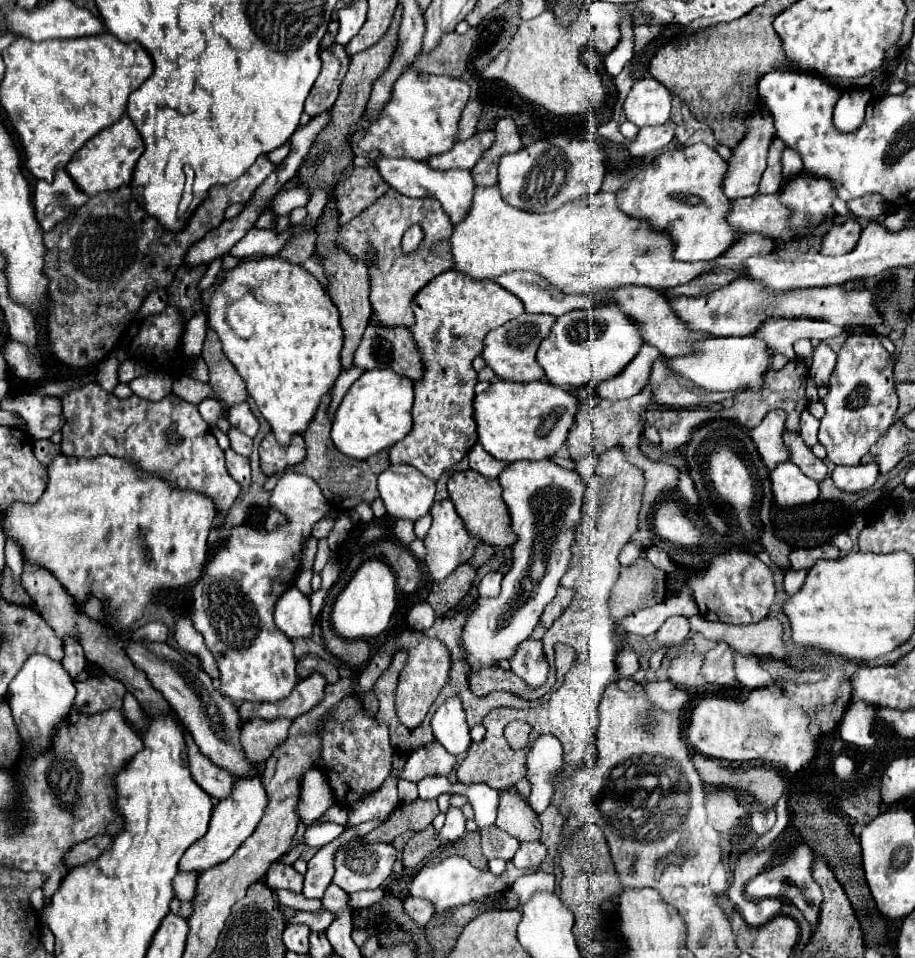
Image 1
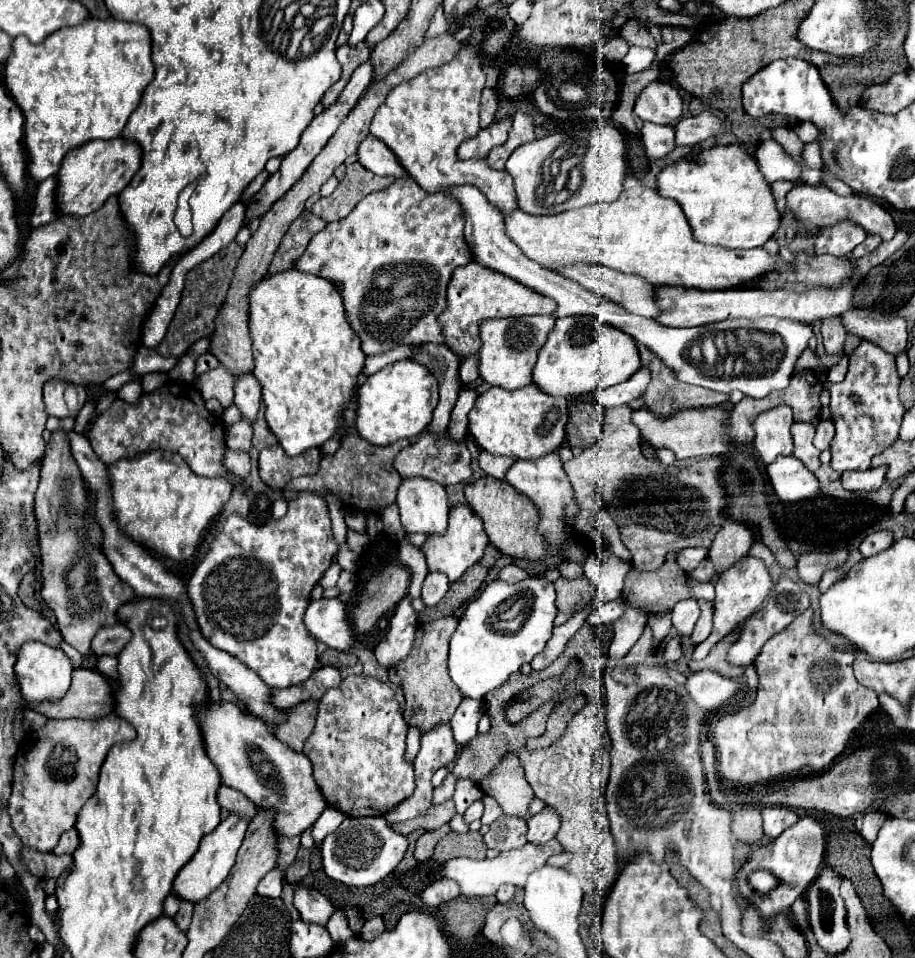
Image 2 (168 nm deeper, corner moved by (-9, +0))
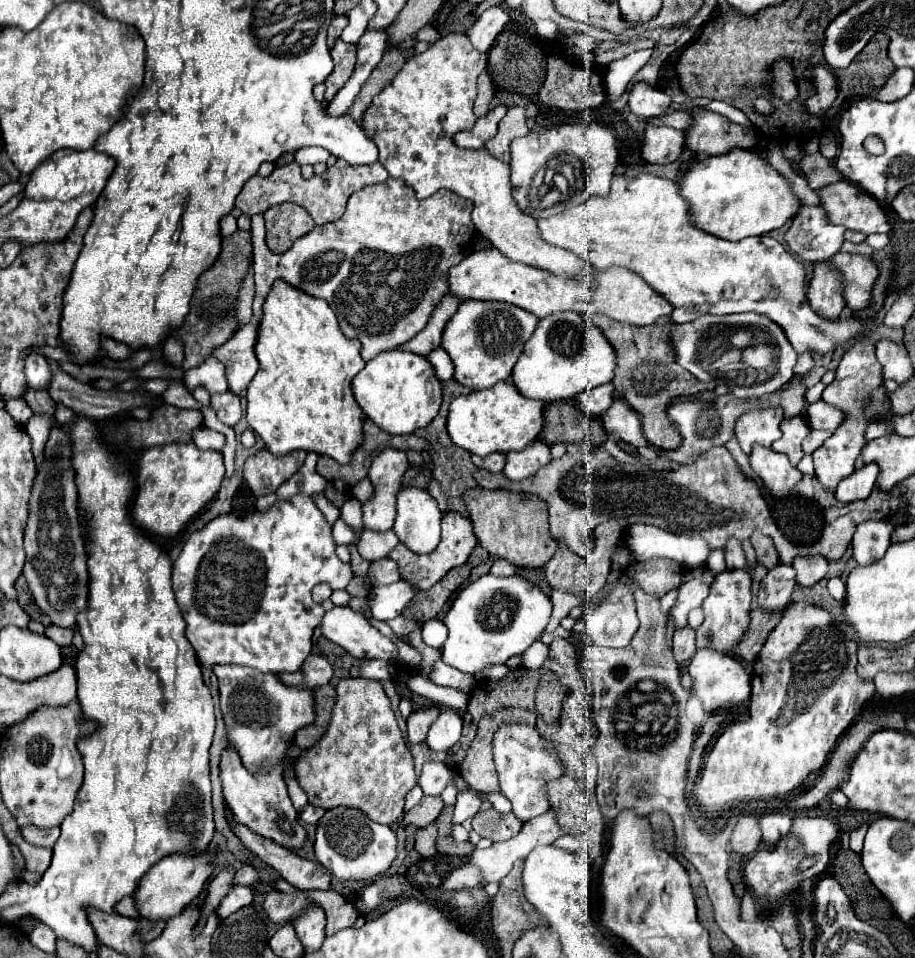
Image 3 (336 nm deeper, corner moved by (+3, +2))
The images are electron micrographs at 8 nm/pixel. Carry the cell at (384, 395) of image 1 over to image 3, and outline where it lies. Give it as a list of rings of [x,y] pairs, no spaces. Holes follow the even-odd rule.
[[[384,351],[372,361],[366,363],[366,367],[352,379],[352,393],[356,397],[356,403],[360,405],[362,413],[382,431],[392,435],[410,435],[420,427],[426,427],[438,413],[442,403],[442,383],[436,379],[434,367],[426,357],[414,355],[414,353],[402,353],[402,351]]]

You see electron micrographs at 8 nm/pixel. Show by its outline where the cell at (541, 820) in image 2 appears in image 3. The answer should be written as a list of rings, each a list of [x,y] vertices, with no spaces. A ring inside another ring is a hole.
[[[502,725],[494,735],[494,763],[500,777],[500,789],[502,795],[506,795],[514,805],[514,815],[526,823],[550,809],[546,793],[544,793],[544,781],[560,777],[562,765],[550,749],[550,745],[540,737],[536,727],[528,725]]]

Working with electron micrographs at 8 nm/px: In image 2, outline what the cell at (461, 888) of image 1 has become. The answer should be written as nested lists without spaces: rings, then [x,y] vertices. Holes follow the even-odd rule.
[[[552,839],[546,845],[526,843],[526,845],[518,847],[518,849],[502,851],[494,859],[452,859],[452,861],[448,861],[444,865],[442,877],[444,879],[456,879],[456,883],[460,883],[462,895],[466,895],[466,897],[488,897],[488,895],[494,895],[498,891],[498,887],[504,885],[504,883],[522,887],[528,873],[532,873],[532,869],[540,867],[540,863],[546,863],[548,857],[558,853],[558,851],[562,851],[562,847],[560,847],[560,843],[556,839]]]

